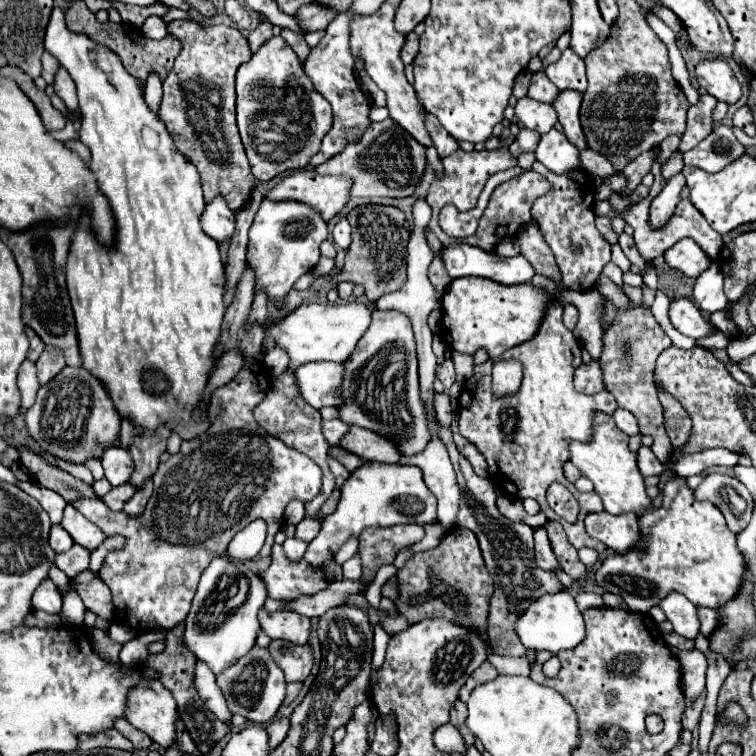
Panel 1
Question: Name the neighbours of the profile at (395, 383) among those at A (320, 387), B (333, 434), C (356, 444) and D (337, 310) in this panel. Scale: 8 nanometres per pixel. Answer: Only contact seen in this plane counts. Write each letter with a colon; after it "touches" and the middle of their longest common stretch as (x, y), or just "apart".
A: touches (340, 387)
B: touches (344, 421)
C: touches (380, 434)
D: touches (359, 338)

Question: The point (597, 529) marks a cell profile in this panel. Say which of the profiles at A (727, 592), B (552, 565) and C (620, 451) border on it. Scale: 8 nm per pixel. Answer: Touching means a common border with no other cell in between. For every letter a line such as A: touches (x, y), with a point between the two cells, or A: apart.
A: touches (630, 549)
B: apart
C: touches (621, 513)

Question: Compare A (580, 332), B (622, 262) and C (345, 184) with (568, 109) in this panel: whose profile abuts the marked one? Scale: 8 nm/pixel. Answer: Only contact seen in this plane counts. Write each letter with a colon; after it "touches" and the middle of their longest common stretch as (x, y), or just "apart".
A: apart
B: apart
C: apart

